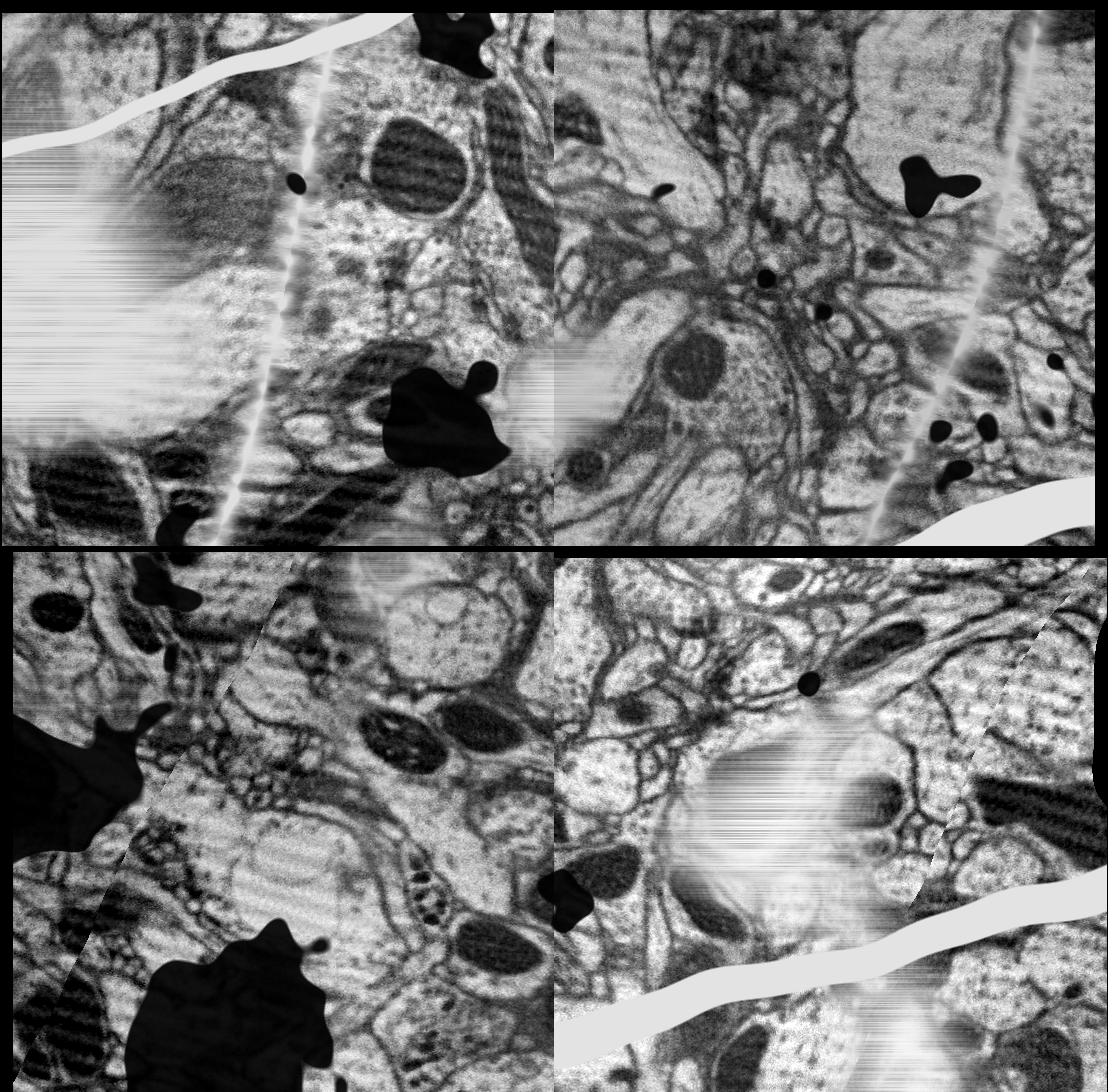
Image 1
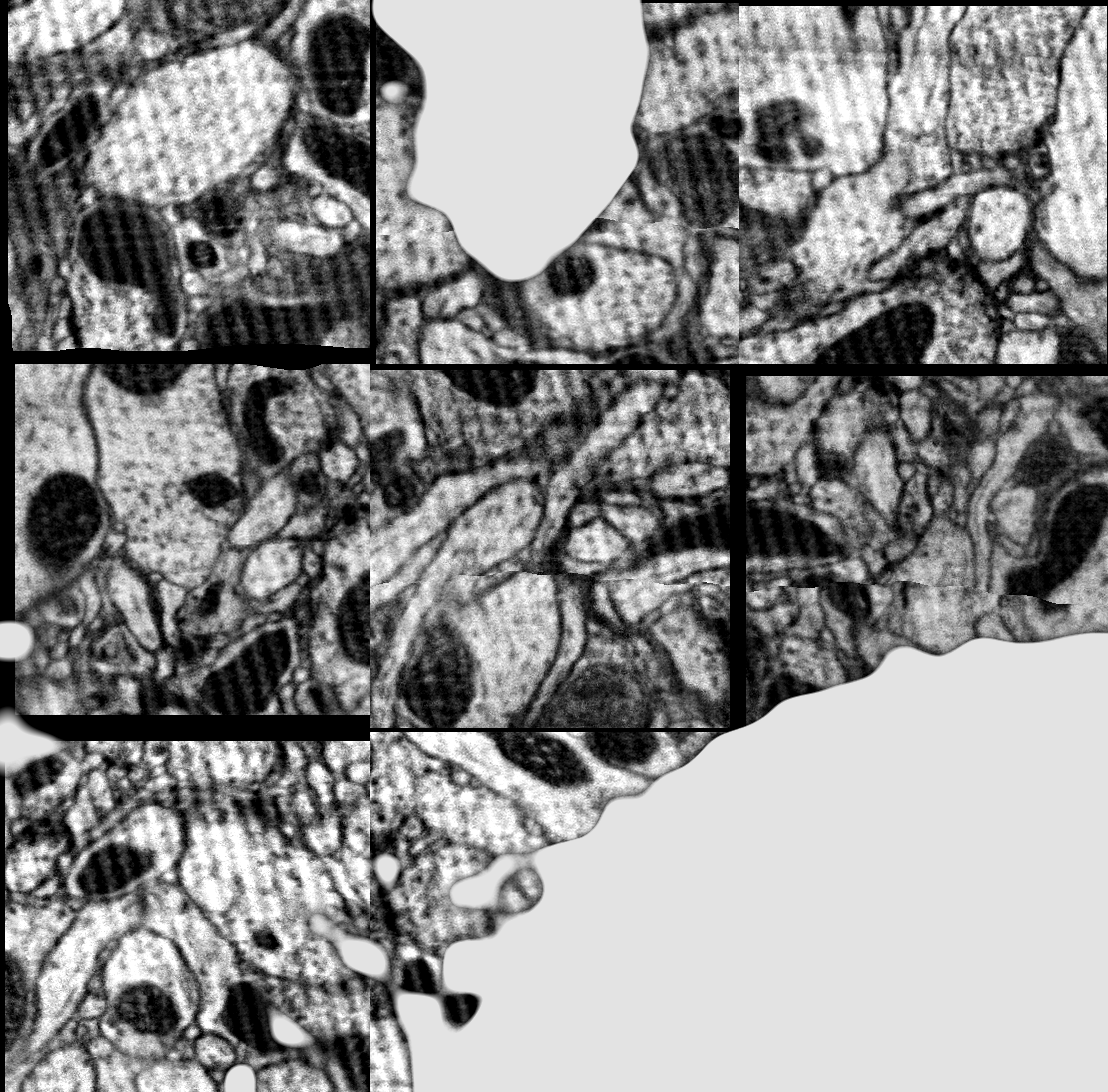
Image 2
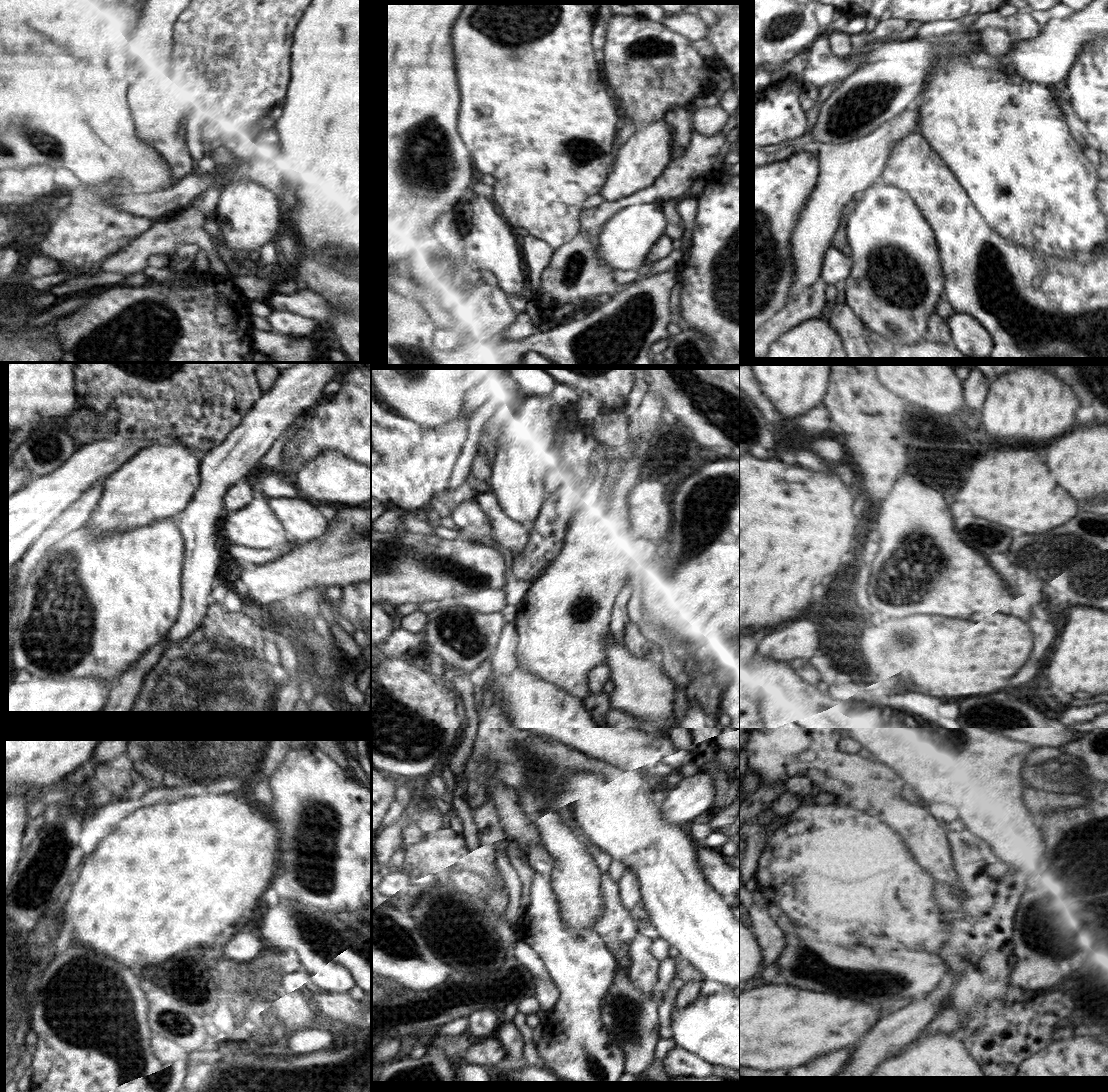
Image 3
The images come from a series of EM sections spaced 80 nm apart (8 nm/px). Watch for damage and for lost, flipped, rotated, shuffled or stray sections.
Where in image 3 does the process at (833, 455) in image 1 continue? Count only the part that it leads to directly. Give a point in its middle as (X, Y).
(336, 479)

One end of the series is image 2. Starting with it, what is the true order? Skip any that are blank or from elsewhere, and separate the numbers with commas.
2, 3, 1

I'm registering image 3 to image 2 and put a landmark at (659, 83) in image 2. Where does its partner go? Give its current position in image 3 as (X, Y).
(1032, 486)

